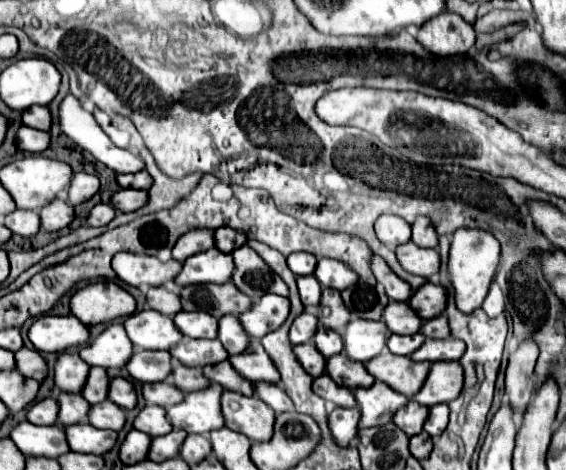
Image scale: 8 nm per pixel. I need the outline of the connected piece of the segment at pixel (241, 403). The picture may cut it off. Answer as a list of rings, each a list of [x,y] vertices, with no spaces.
[[[224,391],[222,413],[228,429],[238,431],[252,441],[270,441],[274,433],[274,411],[258,397]]]

